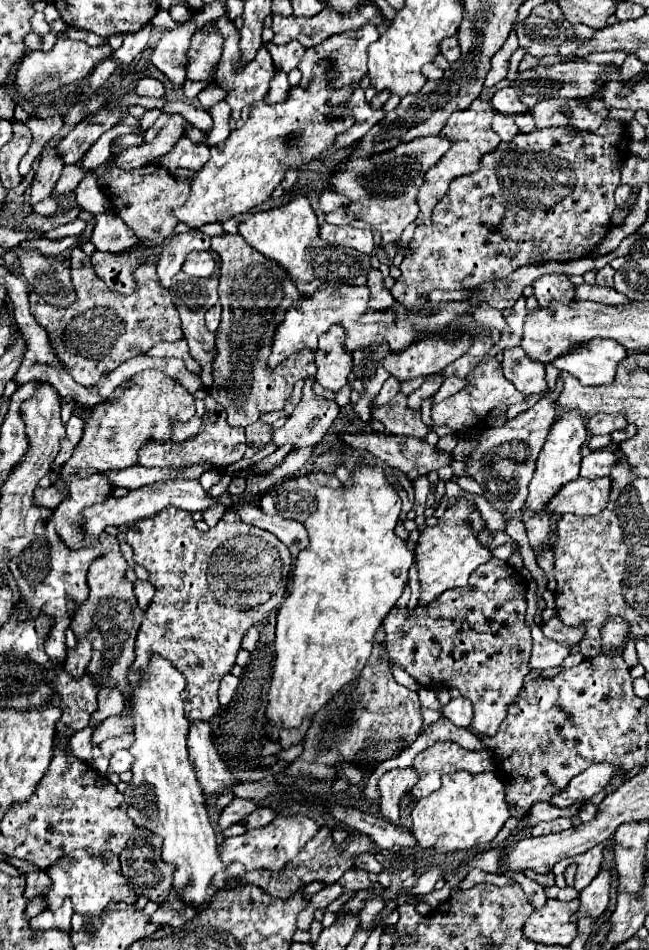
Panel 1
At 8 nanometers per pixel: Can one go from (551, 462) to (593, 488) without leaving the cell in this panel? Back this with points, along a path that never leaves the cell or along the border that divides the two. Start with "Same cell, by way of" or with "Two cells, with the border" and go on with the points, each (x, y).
Two cells, with the border (558, 516), (549, 510), (551, 499), (554, 499), (555, 495), (558, 495), (559, 491), (562, 491), (567, 483), (580, 477)

